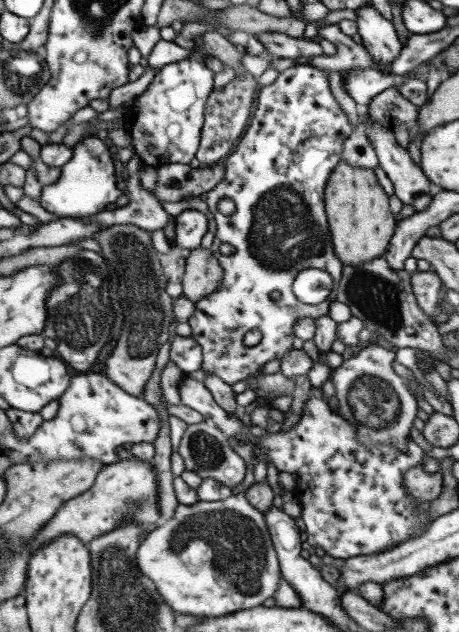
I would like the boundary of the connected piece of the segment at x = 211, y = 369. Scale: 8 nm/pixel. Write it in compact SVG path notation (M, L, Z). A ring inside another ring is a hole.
M298 64L280 72L275 82L271 85L259 89L256 97L256 108L253 110L253 115L249 120L246 131L243 133L239 142L235 145L232 154L226 158L222 181L220 181L214 189L207 191L205 202L207 203L209 210L212 212L212 215L214 215L217 225L213 244L210 249L212 250L212 254L218 258L218 265L222 266L224 275L222 277L222 283L220 283L220 287L218 287L216 291L213 291L204 299L196 301L195 311L188 321L192 329L191 339L198 343L203 352L203 363L199 374L200 378L203 378L204 374L206 376L214 375L215 377L221 378L230 386L239 381L248 380L253 374L260 371L269 361L274 361L274 359L282 360L288 351L293 351L293 340L295 338L293 327L296 325L296 321L300 321L300 319L304 319L304 317L314 319L328 314L330 303L336 300L337 294L335 292L328 296L325 304L311 306L298 300L292 291L292 284L294 283L294 279L296 279L296 275L298 275L300 271L310 268L327 271L333 278L335 287L342 277L344 264L342 264L342 260L340 260L336 255L336 252L334 252L334 246L332 245L329 223L327 222L325 211L325 189L326 182L328 182L328 178L330 178L330 173L332 173L332 170L334 170L336 164L338 164L340 160L340 155L344 148L344 141L349 137L348 135L350 135L352 131L353 129L350 124L350 119L348 119L348 115L346 115L345 112L342 112L342 107L340 107L332 95L330 83L328 82L328 74L324 70L306 66L304 64ZM222 199L232 199L234 205L236 205L236 210L230 216L218 212L217 203L222 201ZM220 245L230 245L230 247L234 247L234 252L229 255L224 255L220 252ZM275 293L279 295L278 299L275 299ZM250 329L259 329L260 333L263 335L260 343L254 345L254 347L246 347L243 343L244 335L246 335Z

